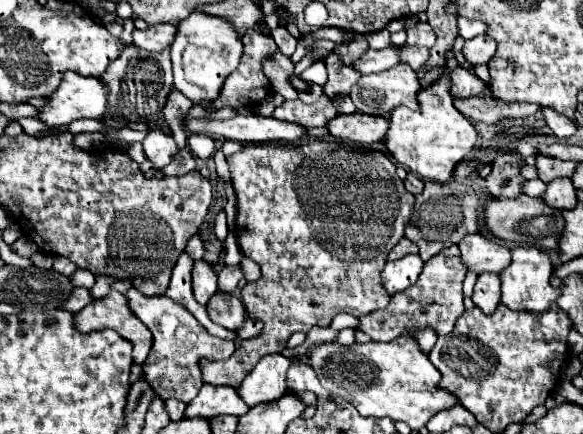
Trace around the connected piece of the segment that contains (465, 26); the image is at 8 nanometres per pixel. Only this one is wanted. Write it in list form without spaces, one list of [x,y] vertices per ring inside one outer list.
[[[459,17],[459,19],[457,19],[457,25],[459,25],[459,35],[461,35],[463,39],[473,39],[473,37],[477,37],[477,35],[487,33],[487,25],[481,23],[481,21],[469,21],[469,19],[465,19],[465,17]]]

